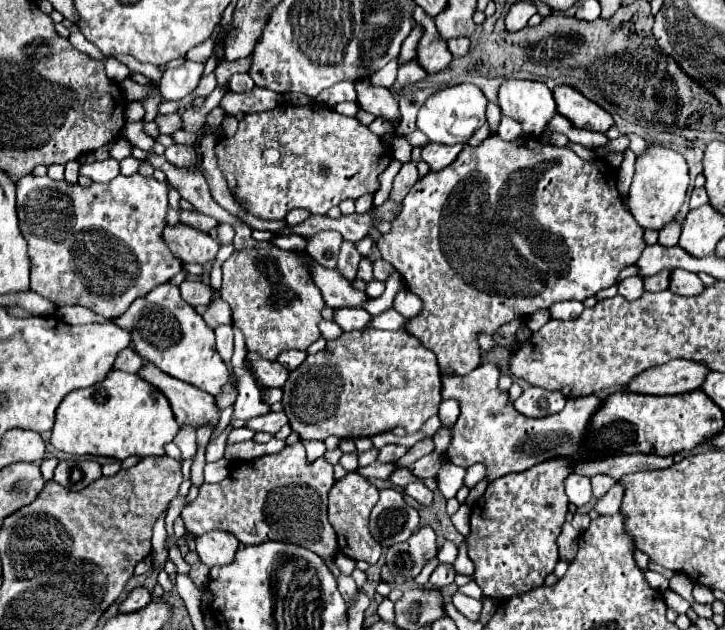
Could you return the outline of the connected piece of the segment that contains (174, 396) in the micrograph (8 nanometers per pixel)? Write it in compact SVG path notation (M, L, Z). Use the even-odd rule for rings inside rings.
M149 363L139 371L139 375L145 377L145 381L157 385L165 393L165 397L169 397L171 409L181 427L183 425L189 425L193 429L217 427L219 409L215 405L215 397L209 397L209 393L203 393L197 387L185 385L183 381L169 377L167 373L161 373L161 369Z

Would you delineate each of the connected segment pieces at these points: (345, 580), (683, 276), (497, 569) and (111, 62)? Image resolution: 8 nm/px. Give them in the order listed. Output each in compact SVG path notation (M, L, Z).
M339 577L337 583L339 583L339 591L341 591L343 599L349 603L349 601L355 597L355 593L357 593L357 585L355 585L355 581L353 581L351 577Z
M675 269L669 289L673 293L677 293L677 295L683 295L683 297L695 297L695 295L703 293L705 285L695 273L689 273L689 271L683 271L683 269Z
M559 457L547 459L539 465L533 465L531 469L525 469L521 473L509 473L493 483L489 483L483 497L473 505L471 509L471 533L465 539L467 541L467 555L475 565L473 581L483 589L483 597L495 599L495 601L507 601L515 595L523 595L535 587L541 587L545 577L553 573L559 555L557 555L557 537L561 533L561 525L565 523L567 505L563 481L567 475L573 473L571 457L567 461Z
M109 57L109 59L105 61L105 71L107 71L107 77L113 79L113 81L117 81L117 83L125 81L127 77L131 77L131 69L125 67L123 63L115 61L113 57Z

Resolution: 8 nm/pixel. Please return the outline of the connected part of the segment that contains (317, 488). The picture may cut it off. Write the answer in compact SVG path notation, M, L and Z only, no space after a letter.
M293 443L281 453L243 461L221 483L201 485L197 499L181 511L181 519L195 537L209 529L227 529L243 545L289 541L311 549L323 559L335 559L337 537L327 521L327 493L333 483L333 465L323 457L307 463L305 447Z

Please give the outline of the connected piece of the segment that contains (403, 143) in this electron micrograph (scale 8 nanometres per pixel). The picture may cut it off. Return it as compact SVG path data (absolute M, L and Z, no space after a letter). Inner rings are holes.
M401 135L401 141L393 141L393 143L391 143L391 149L393 149L393 157L395 157L395 159L399 159L401 163L411 161L413 145L409 145L407 135Z

